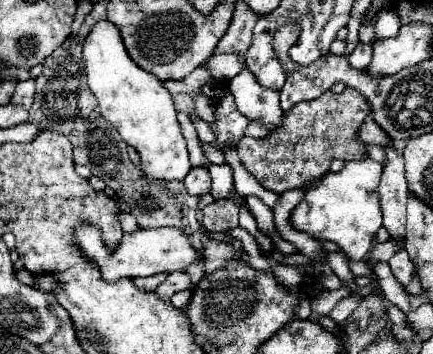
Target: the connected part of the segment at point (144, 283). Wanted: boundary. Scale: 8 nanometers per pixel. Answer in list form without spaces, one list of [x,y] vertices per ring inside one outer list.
[[[156,274],[156,276],[150,276],[150,278],[136,278],[134,284],[142,290],[156,290],[164,280],[166,280],[166,274]]]

